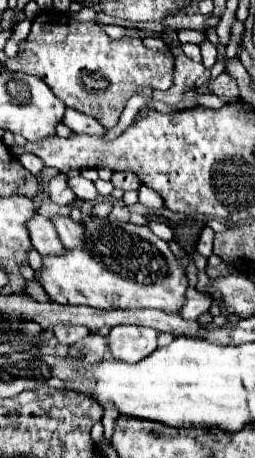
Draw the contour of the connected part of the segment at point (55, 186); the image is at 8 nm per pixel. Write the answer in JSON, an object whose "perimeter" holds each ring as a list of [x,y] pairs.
{"perimeter":[[[56,174],[54,178],[50,178],[48,194],[54,204],[62,204],[62,206],[72,204],[76,200],[76,194],[72,194],[72,190],[66,184],[66,174]]]}

